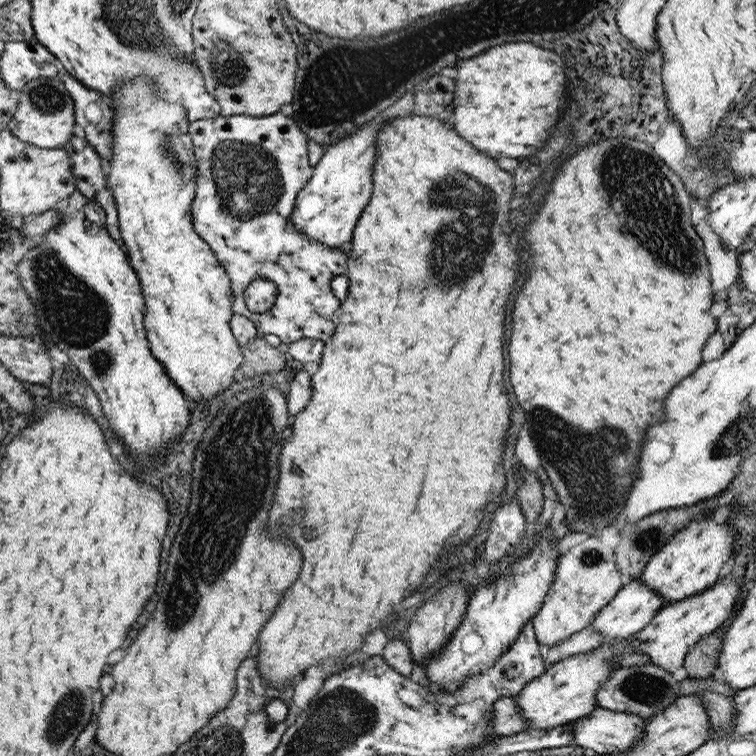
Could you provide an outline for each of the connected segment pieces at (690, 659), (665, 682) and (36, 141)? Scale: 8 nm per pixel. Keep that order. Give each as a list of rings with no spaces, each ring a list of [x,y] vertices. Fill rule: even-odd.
[[[710,633],[702,637],[685,654],[683,666],[688,671],[689,677],[699,679],[714,677],[720,650],[721,639],[715,633]]]
[[[650,664],[620,668],[609,676],[606,684],[599,686],[596,702],[601,708],[606,708],[613,712],[636,714],[643,720],[649,720],[656,714],[663,712],[668,706],[676,703],[676,699],[681,696],[678,694],[678,683],[673,675]]]
[[[40,77],[28,81],[18,92],[18,108],[7,129],[16,138],[40,148],[63,148],[78,131],[75,122],[75,106],[64,83],[55,77]]]

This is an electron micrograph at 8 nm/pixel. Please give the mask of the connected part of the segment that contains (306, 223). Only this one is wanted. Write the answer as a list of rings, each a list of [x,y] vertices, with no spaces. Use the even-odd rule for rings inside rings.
[[[383,118],[375,126],[362,124],[350,136],[328,146],[320,154],[321,160],[313,168],[313,176],[300,190],[292,211],[293,228],[308,239],[320,242],[328,248],[346,246],[352,236],[373,192],[372,174],[376,158],[376,133],[394,118]]]

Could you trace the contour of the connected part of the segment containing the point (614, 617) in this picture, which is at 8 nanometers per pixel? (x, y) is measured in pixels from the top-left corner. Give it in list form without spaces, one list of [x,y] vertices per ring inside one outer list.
[[[635,578],[631,583],[622,586],[618,590],[618,594],[596,613],[591,626],[600,636],[604,636],[607,643],[628,640],[632,635],[648,625],[662,606],[665,606],[664,602],[662,602],[662,596],[658,596],[654,590],[650,590],[646,584],[642,584],[639,579]]]

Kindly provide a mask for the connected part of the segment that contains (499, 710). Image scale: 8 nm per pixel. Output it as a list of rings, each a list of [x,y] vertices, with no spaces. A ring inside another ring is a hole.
[[[514,696],[502,697],[493,705],[490,719],[490,732],[494,736],[508,736],[516,734],[522,729],[528,730],[528,720],[520,717],[519,707],[515,704]]]

